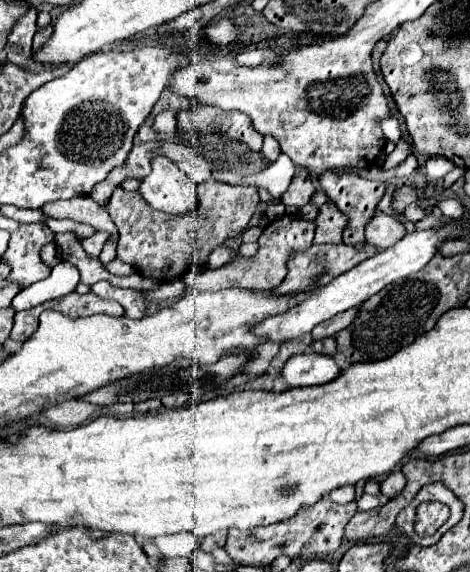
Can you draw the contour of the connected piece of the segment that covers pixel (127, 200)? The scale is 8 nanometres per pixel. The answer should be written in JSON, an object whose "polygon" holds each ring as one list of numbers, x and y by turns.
{"polygon":[[210,178,204,184,198,184,198,208,188,218,174,220,168,214,152,210,142,198,140,192,126,192,116,188,110,198,110,218,118,228,118,258,132,264,136,272,148,278,160,278,162,282,172,282,184,278,188,272,188,254,192,252,192,242,200,242,200,254,210,254,214,246,226,242,232,236,238,236,246,230,256,206,260,202,258,190,254,186,230,186]]}

